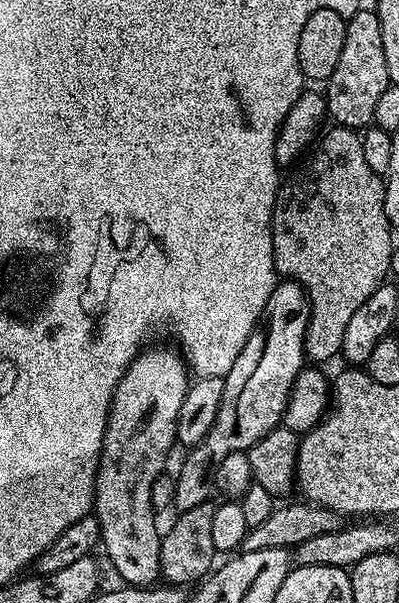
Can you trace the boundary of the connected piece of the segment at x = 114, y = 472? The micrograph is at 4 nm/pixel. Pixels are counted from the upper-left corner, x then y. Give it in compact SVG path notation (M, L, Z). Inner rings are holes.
M146 346L137 352L123 373L113 394L113 404L109 406L101 456L97 458L92 510L101 526L103 551L105 547L118 577L130 587L152 587L161 579L162 532L157 531L158 516L151 505L151 485L155 485L155 481L166 470L169 450L177 443L179 409L183 407L183 397L187 397L191 382L191 372L180 350L170 347Z

